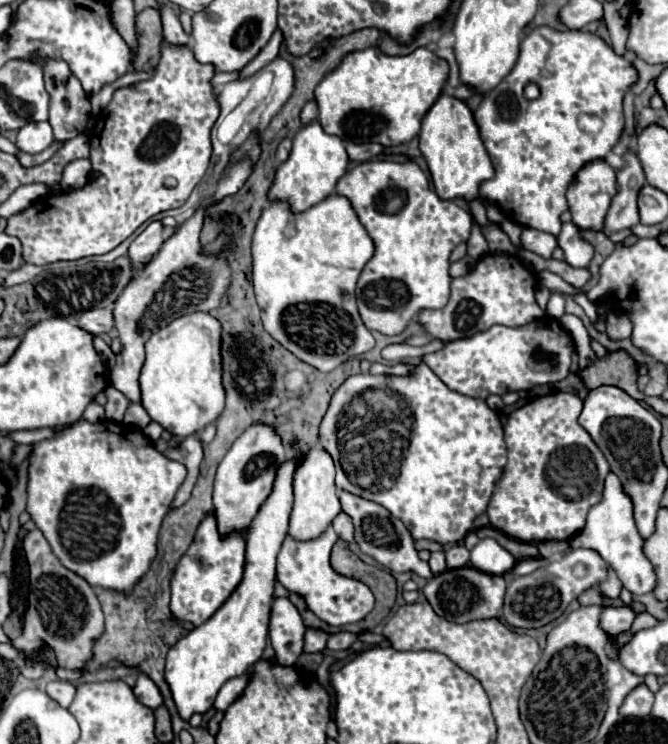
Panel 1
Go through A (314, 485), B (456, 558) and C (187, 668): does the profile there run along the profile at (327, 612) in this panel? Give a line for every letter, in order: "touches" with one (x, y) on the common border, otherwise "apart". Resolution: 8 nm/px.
A: touches (308, 539)
B: apart
C: touches (277, 556)

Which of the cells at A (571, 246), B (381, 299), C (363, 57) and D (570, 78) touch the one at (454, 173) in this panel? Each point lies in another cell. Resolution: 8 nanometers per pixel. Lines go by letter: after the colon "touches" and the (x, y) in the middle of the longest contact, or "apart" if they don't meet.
A: apart
B: touches (435, 190)
C: touches (427, 110)
D: touches (486, 150)

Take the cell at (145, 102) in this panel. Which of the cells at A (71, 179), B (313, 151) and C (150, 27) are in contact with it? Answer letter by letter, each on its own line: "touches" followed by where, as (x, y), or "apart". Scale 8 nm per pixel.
A: touches (80, 187)
B: apart
C: touches (160, 57)

